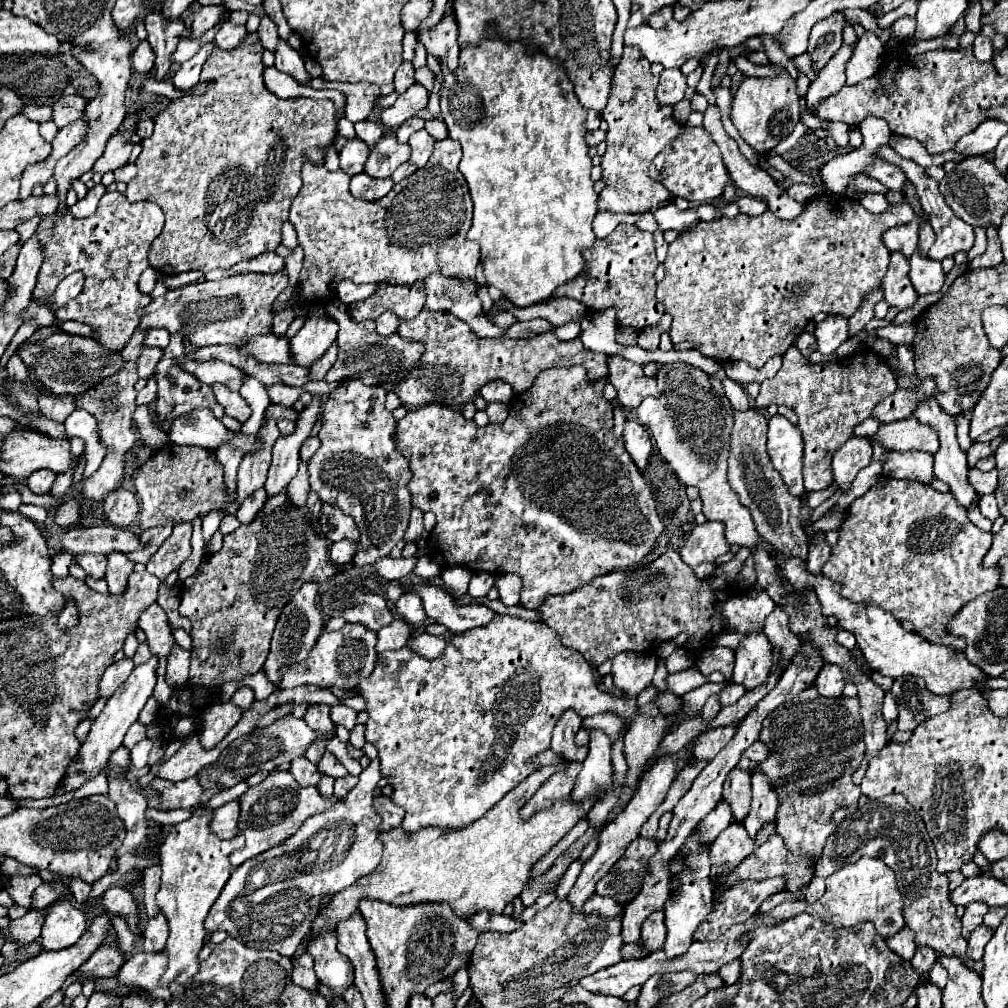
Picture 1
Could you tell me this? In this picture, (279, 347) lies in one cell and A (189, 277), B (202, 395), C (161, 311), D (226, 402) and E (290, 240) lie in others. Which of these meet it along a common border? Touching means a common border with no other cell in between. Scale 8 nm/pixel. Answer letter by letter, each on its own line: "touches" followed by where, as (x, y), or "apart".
A: apart
B: apart
C: touches (253, 336)
D: apart
E: apart

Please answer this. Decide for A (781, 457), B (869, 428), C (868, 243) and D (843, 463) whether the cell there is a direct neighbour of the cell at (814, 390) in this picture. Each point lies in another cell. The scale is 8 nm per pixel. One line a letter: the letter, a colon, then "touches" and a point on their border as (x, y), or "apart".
A: touches (802, 457)
B: touches (858, 424)
C: touches (787, 349)
D: touches (833, 456)

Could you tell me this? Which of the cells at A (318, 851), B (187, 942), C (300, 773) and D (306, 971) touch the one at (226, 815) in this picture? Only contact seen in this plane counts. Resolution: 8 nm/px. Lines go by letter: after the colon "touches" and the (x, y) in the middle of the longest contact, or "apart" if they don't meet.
A: apart
B: touches (216, 833)
C: apart
D: apart

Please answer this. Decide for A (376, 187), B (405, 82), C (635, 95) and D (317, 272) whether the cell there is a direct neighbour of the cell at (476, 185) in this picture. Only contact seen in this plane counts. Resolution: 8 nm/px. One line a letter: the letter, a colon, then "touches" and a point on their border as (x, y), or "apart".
A: apart
B: apart
C: touches (597, 204)
D: touches (470, 196)

